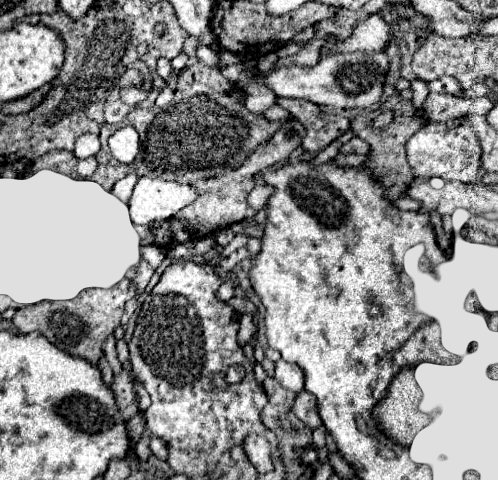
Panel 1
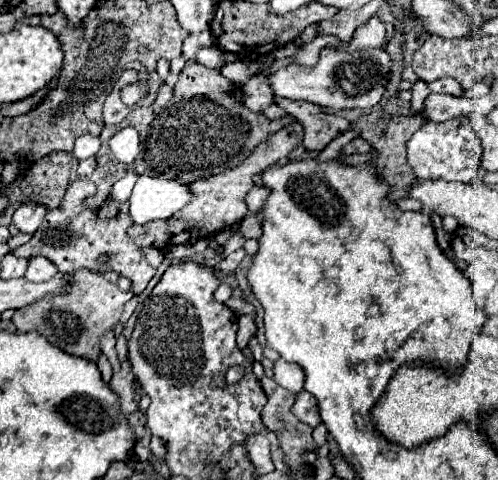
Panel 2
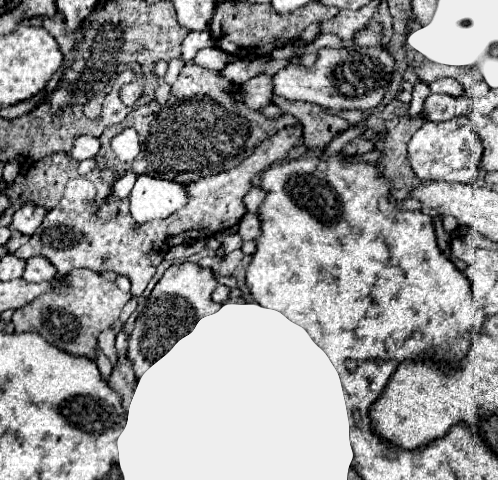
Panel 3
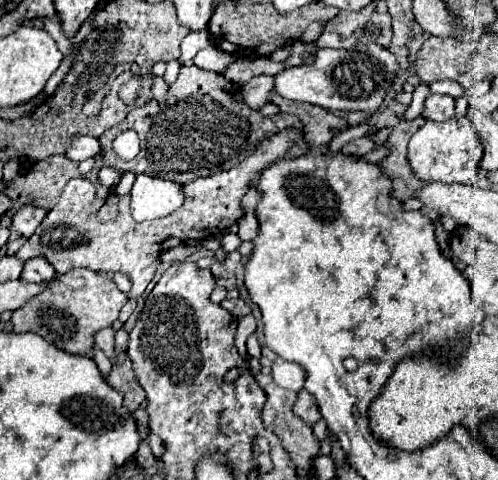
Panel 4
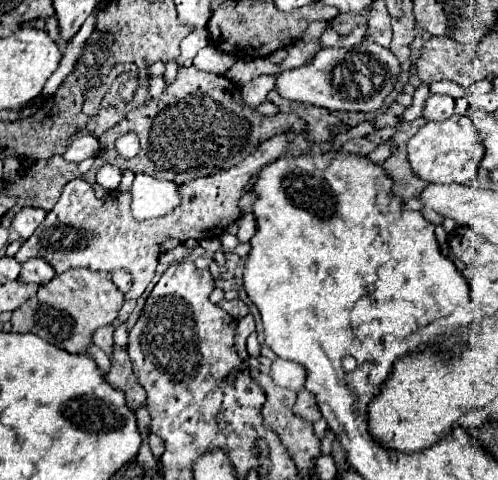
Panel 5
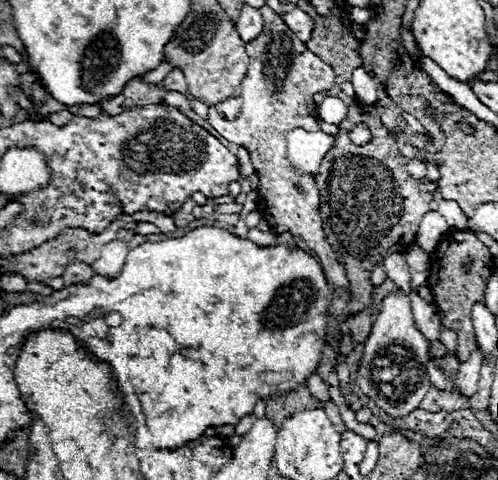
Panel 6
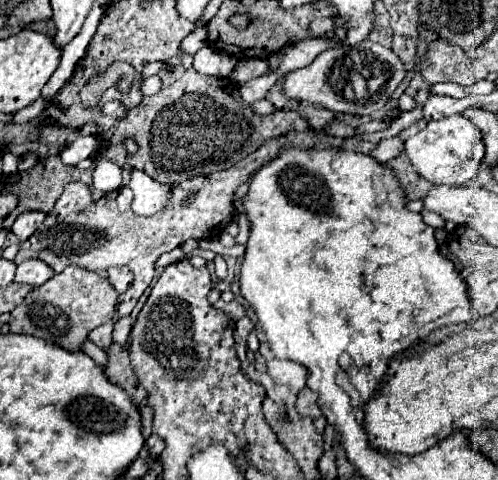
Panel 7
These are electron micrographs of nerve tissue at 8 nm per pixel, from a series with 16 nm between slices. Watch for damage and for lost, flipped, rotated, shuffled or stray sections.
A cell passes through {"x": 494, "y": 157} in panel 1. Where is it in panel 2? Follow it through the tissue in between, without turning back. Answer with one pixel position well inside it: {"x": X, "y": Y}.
{"x": 495, "y": 152}

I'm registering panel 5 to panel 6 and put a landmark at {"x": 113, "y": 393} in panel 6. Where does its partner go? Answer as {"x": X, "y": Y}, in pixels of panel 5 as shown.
{"x": 420, "y": 352}

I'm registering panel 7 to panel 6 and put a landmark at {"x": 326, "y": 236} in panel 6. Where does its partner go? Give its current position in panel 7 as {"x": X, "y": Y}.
{"x": 234, "y": 164}

